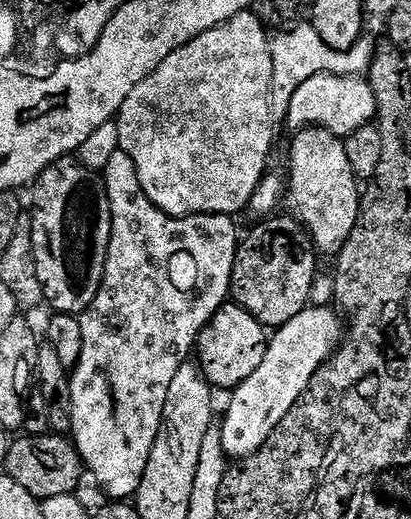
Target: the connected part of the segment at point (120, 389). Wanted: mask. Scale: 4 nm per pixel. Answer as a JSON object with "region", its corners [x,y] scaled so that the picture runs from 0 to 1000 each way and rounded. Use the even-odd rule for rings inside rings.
{"region":[[[287,293],[273,299],[263,322],[246,328],[248,353],[258,360],[263,391],[273,407],[273,453],[263,468],[263,491],[253,530],[243,545],[243,561],[234,576],[197,605],[200,644],[204,645],[204,671],[195,676],[195,692],[182,699],[168,721],[175,761],[175,792],[170,794],[170,834],[190,875],[200,881],[207,909],[229,917],[229,927],[260,950],[268,961],[316,961],[328,956],[350,923],[350,900],[360,900],[360,877],[370,877],[370,861],[380,854],[380,838],[394,821],[399,800],[399,776],[409,769],[409,746],[438,713],[443,701],[474,678],[482,663],[482,647],[491,632],[523,611],[530,597],[552,586],[560,572],[560,539],[564,538],[564,514],[579,489],[584,470],[584,447],[569,435],[572,420],[555,410],[482,410],[472,418],[411,418],[399,407],[389,407],[350,376],[341,360],[341,345],[331,337],[331,314],[311,306],[311,299]]]}

